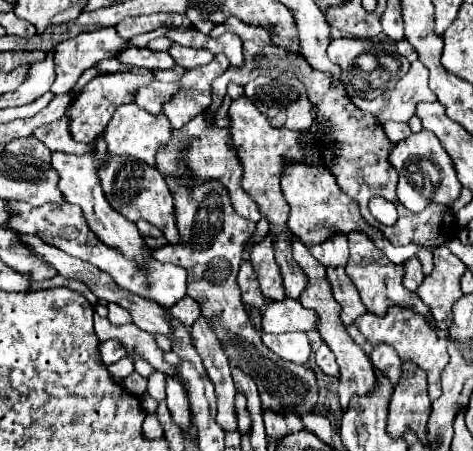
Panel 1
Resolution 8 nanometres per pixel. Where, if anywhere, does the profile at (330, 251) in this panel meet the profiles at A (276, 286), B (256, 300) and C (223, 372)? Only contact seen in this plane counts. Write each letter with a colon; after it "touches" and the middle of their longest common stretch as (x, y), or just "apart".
A: apart
B: apart
C: apart

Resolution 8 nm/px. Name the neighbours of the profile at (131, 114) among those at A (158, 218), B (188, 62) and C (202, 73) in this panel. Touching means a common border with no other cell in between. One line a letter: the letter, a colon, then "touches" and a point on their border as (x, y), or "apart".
A: touches (124, 154)
B: apart
C: touches (167, 119)

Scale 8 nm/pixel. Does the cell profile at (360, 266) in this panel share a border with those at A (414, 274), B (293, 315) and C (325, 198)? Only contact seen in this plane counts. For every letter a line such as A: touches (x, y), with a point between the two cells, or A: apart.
A: touches (403, 280)
B: apart
C: touches (360, 232)

